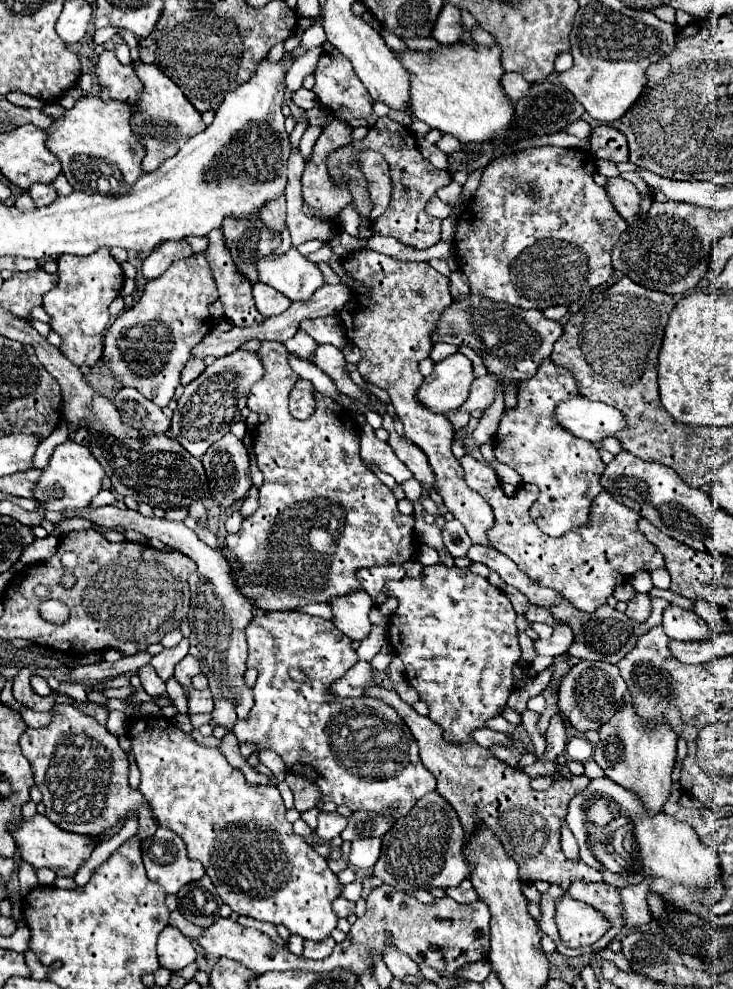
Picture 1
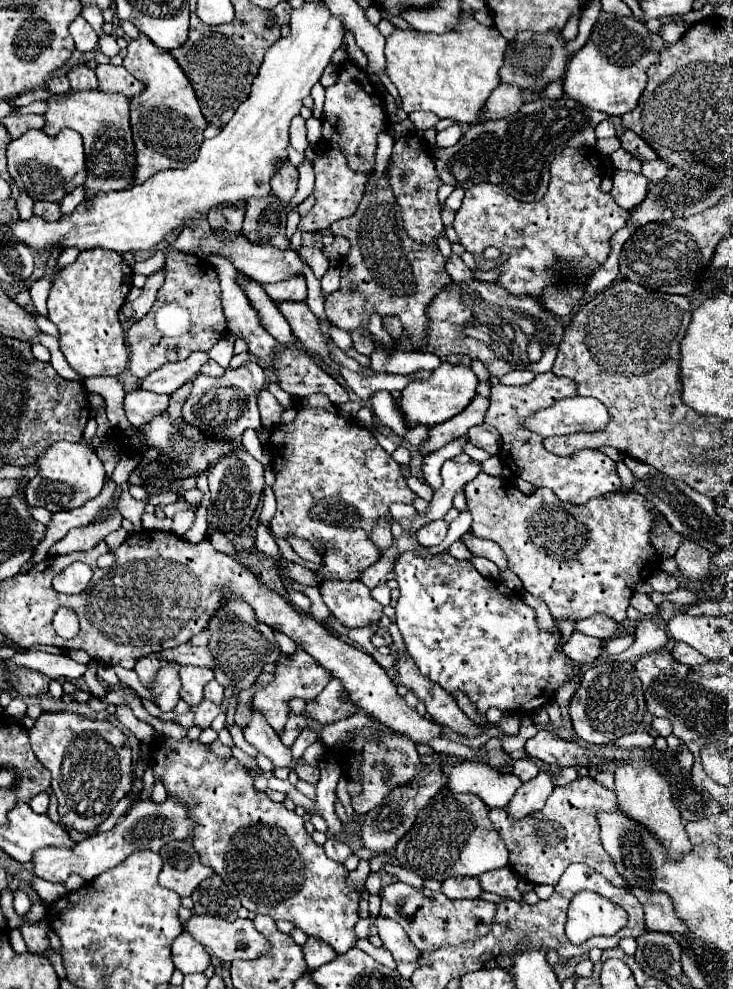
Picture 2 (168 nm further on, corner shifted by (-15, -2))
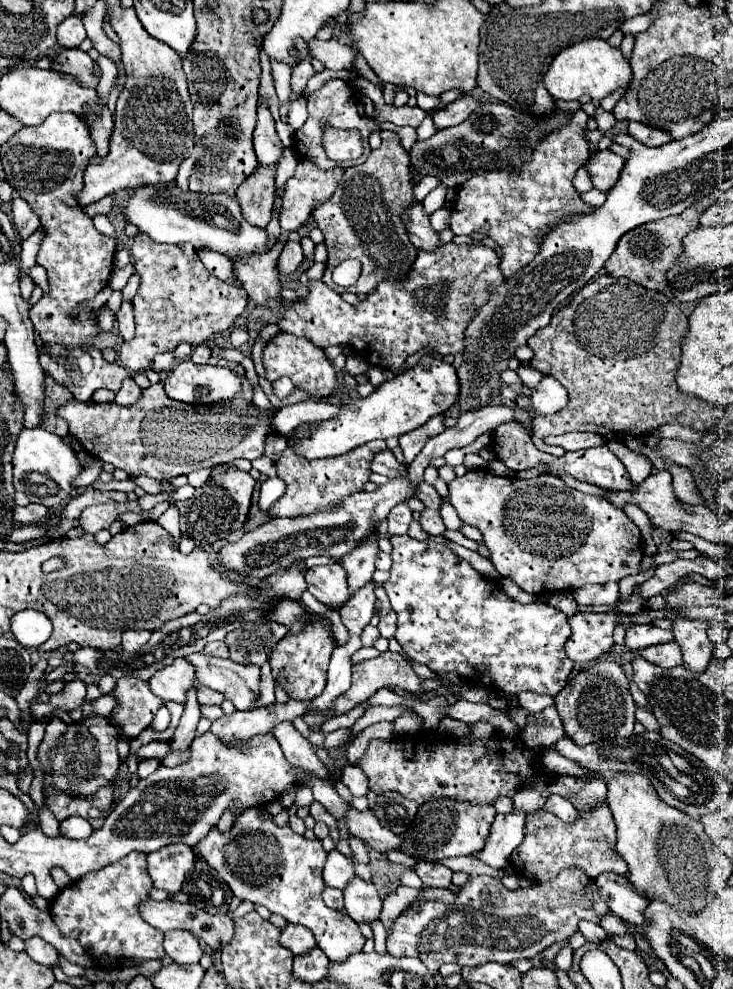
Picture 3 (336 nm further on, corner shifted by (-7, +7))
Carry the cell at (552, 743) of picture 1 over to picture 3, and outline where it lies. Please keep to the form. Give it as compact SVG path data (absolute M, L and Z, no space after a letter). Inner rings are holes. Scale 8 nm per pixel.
M514 807L506 815L498 813L492 823L488 841L480 851L480 855L476 857L496 869L508 867L508 857L524 841L524 825L526 825L526 813L522 809Z

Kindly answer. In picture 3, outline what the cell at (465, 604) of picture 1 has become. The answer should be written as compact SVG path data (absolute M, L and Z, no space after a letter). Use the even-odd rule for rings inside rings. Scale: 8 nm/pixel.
M408 535L392 537L392 569L390 579L384 583L390 605L398 617L396 641L404 653L416 663L426 665L434 673L456 673L464 679L478 681L482 687L494 689L506 697L524 691L556 697L574 667L564 653L564 641L570 637L570 625L558 609L534 601L524 605L508 597L492 579L480 575L460 559L452 549L440 543L422 543Z

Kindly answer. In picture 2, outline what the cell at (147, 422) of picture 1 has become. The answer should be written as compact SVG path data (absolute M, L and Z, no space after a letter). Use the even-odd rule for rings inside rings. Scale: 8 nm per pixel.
M136 388L136 392L130 392L124 398L124 412L132 426L140 426L152 420L154 416L162 414L166 408L168 408L166 394L156 394L156 392Z

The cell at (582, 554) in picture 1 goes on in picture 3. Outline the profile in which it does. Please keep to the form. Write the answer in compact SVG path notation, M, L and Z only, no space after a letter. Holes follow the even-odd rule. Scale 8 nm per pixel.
M474 469L462 477L456 477L450 485L450 503L458 511L458 517L472 527L478 527L484 535L484 543L490 551L490 561L502 577L510 577L524 591L542 595L556 591L574 591L586 583L620 581L622 577L636 575L644 557L640 543L640 529L634 521L608 499L580 493L568 487L562 479L552 475L538 475L534 479L498 477L492 471Z

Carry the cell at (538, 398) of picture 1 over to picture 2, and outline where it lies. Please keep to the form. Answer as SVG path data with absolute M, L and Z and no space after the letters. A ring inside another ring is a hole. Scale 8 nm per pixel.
M552 372L548 374L536 374L532 382L522 384L522 386L504 386L496 384L492 386L492 396L490 396L490 408L488 414L484 416L484 422L494 426L500 436L502 436L502 448L498 458L502 460L504 466L512 470L514 476L534 484L536 488L546 486L554 490L554 494L562 502L574 502L574 504L584 504L594 496L604 496L608 492L620 490L622 482L616 472L616 462L604 456L600 450L580 450L568 458L554 456L552 452L544 450L542 446L542 436L524 430L520 424L524 422L526 416L534 414L540 408L552 406L556 400L576 396L576 384L572 384L570 378L564 376L554 376Z

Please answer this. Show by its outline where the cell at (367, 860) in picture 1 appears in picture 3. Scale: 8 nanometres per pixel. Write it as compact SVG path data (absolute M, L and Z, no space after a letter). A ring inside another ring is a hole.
M332 849L328 853L322 875L324 875L324 881L328 887L344 889L348 885L348 881L352 881L356 877L354 861L350 857L346 857L344 853L340 853L338 849Z

